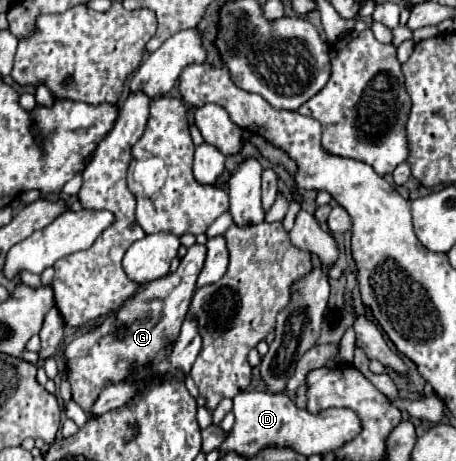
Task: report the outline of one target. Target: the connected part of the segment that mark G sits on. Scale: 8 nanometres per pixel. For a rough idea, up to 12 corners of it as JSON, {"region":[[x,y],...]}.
{"region":[[206,258],[144,284],[102,326],[66,346],[72,398],[88,416],[176,340]]}

